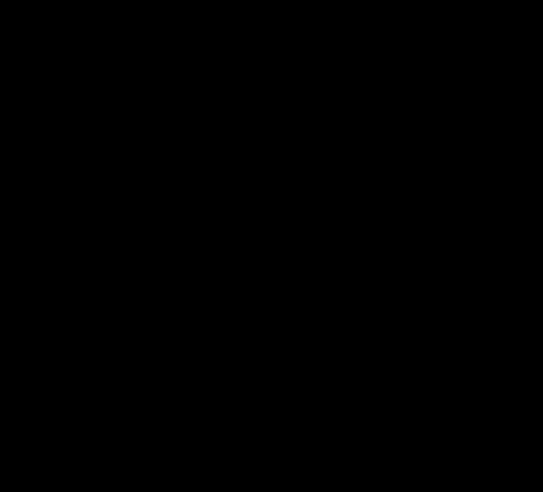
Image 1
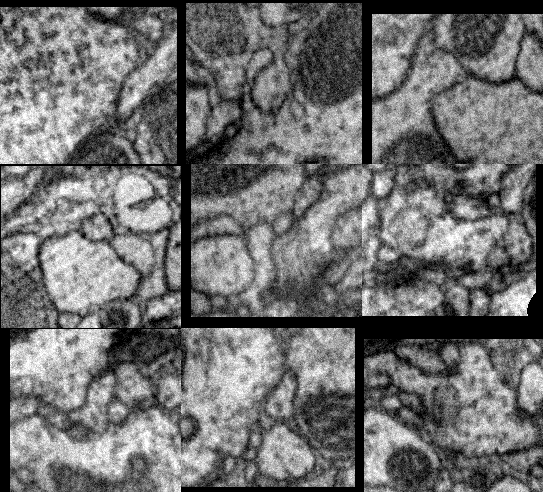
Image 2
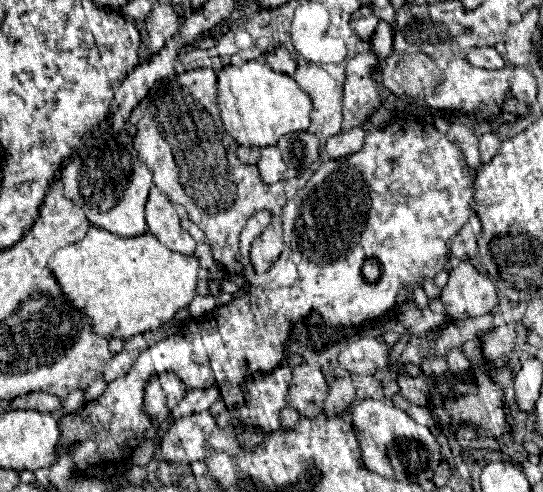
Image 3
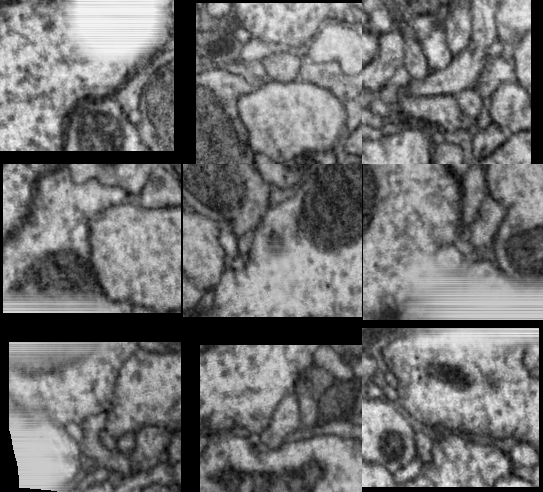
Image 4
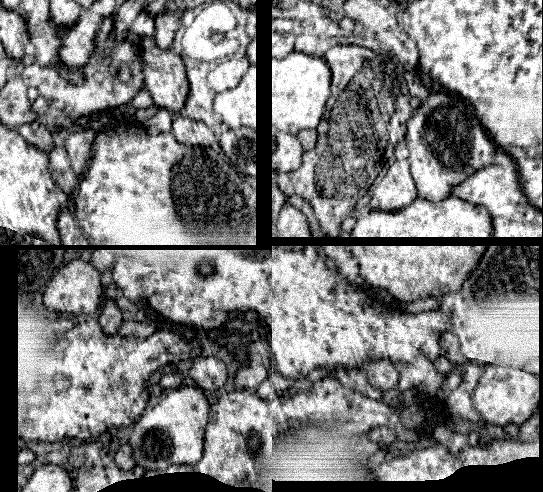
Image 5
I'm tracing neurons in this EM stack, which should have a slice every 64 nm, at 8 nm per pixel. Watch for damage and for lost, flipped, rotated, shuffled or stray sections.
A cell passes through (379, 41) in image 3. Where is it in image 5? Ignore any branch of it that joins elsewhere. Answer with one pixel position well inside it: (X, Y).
(143, 26)

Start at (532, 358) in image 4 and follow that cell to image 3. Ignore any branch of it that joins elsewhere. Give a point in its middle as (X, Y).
(527, 392)

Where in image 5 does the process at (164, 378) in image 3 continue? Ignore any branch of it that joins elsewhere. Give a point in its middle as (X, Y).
(381, 374)

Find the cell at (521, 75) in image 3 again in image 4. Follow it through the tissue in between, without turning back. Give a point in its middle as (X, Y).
(512, 108)

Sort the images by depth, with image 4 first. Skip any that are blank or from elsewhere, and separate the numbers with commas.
4, 5, 2, 3

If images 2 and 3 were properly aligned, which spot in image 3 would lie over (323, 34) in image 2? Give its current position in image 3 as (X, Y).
(319, 196)

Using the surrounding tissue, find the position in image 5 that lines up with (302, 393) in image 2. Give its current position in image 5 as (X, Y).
(56, 234)

